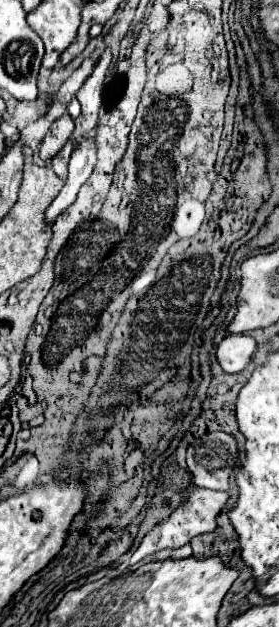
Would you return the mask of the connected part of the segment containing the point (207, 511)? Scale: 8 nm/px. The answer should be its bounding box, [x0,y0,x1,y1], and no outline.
[131,488,229,564]

